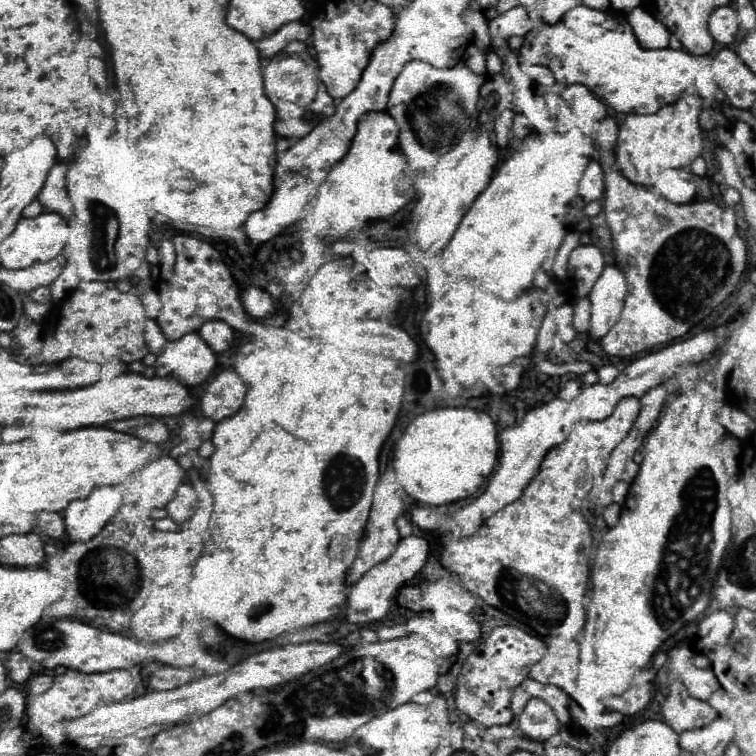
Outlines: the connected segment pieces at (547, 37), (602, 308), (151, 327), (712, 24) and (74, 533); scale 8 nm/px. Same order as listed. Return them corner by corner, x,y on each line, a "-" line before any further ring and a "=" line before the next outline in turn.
574,7
568,11
556,25
542,25
536,23
536,27
526,35
522,57
530,63
546,65
554,71
556,79
564,85
580,83
600,95
610,107
614,107
620,113
656,113
664,105
672,105
686,95
694,83
696,73
700,69
698,59
688,51
676,51
676,49
642,49
632,33
632,27
624,13
606,9
598,11
592,7
=
608,265
588,295
592,305
588,335
592,339
602,339
614,327
624,307
626,291
628,285
622,271
616,265
=
152,319
146,321
146,333
144,333
144,337
146,337
146,343
148,343
148,347
150,347
150,353
160,355
160,351
164,351
166,337
164,337
164,333
160,331
160,325
158,325
156,321
152,321
=
732,7
716,9
708,19
708,29
710,29
710,35
714,37
714,41
718,41
722,45
730,45
736,39
738,29
740,29
736,11
=
98,487
88,499
72,501
64,511
66,533
72,543
94,539
124,503
124,487

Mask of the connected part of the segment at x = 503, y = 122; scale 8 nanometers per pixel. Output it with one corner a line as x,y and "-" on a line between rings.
502,111
500,117
496,119
494,123
494,131
496,131
496,143
500,149
504,149
508,145
508,133
512,129
512,119
514,119
514,113
512,111

